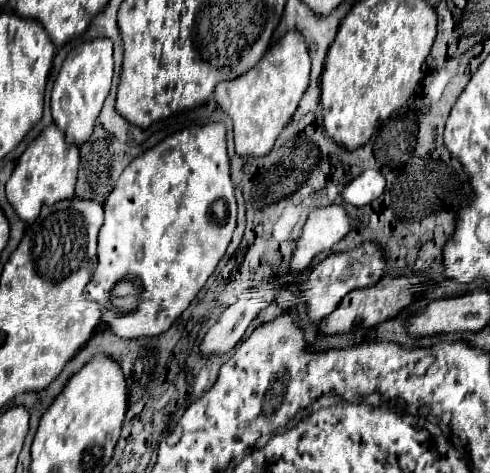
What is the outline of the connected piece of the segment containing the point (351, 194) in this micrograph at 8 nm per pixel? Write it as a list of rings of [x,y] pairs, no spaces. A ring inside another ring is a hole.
[[[366,170],[342,192],[342,202],[352,204],[352,206],[370,204],[384,192],[384,188],[386,188],[384,174],[376,170]]]

